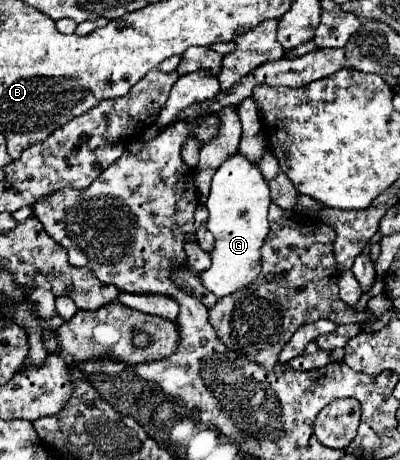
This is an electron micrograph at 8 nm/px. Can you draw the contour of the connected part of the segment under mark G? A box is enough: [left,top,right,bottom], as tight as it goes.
[200,153,270,297]

